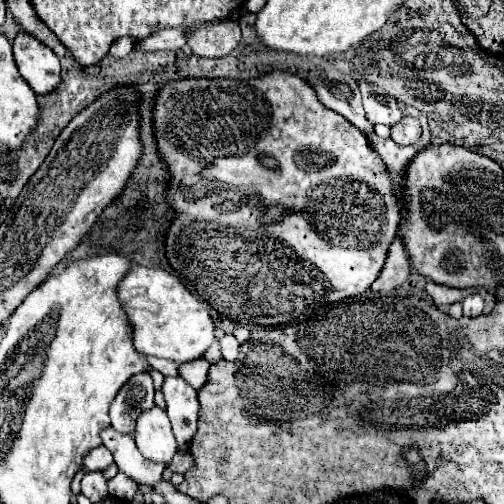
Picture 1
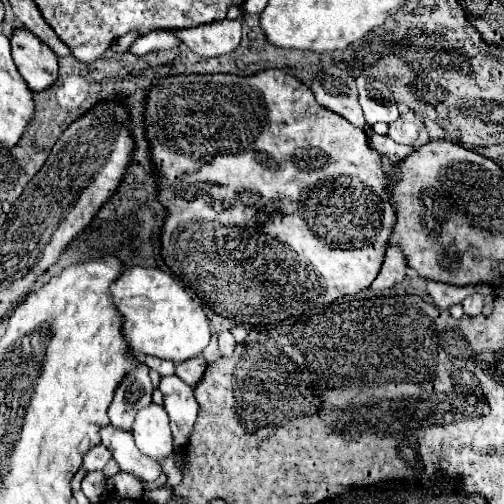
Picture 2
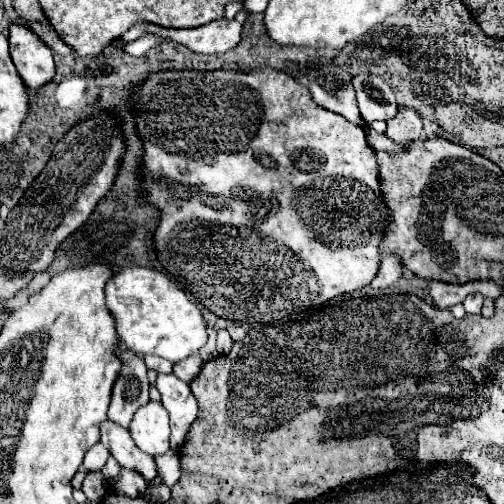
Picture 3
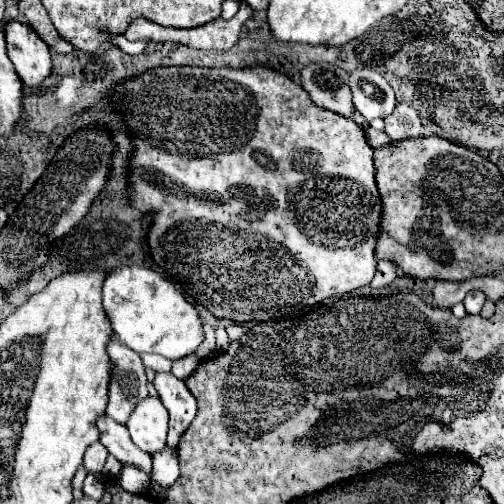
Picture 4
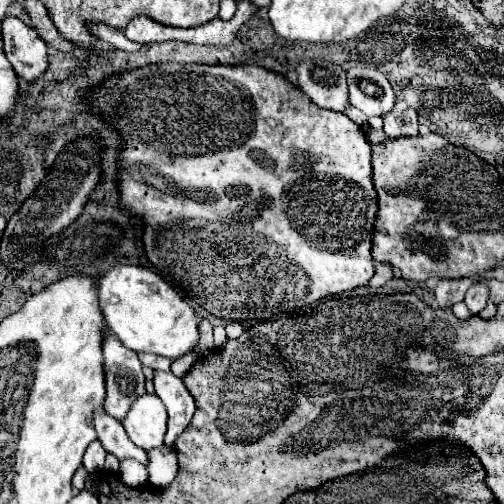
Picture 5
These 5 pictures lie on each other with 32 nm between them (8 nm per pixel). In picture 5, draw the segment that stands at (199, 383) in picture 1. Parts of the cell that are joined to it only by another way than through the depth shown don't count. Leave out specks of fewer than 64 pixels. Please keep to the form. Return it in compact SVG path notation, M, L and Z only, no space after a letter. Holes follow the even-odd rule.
M188 352L188 354L184 354L184 356L180 356L180 358L176 358L174 362L172 362L172 366L170 366L170 370L178 376L178 378L182 378L190 368L192 368L192 364L196 362L196 352Z

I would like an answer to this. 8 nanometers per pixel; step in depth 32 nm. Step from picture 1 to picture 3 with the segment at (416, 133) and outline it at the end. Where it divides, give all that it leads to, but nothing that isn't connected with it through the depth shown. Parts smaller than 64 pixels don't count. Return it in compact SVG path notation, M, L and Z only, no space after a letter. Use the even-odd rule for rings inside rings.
M400 108L392 120L386 120L386 136L398 144L406 144L420 138L422 118L414 108Z

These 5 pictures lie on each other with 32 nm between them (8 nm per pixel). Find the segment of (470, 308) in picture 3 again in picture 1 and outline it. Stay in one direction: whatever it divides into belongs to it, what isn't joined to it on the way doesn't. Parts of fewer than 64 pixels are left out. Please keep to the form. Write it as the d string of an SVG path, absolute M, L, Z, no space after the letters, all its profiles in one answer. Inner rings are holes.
M470 294L470 296L466 296L466 298L462 300L462 306L464 306L464 314L466 314L466 316L476 318L476 316L482 314L484 300L482 300L480 294Z

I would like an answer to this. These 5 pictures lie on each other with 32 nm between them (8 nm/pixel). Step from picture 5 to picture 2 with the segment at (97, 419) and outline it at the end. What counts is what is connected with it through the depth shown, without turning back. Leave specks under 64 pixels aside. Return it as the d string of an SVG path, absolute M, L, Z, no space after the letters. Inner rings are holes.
M106 424L104 428L100 428L100 436L102 436L102 444L112 452L114 460L120 464L120 470L130 472L144 482L158 478L160 474L158 462L144 456L136 448L130 432L124 432L114 424Z

